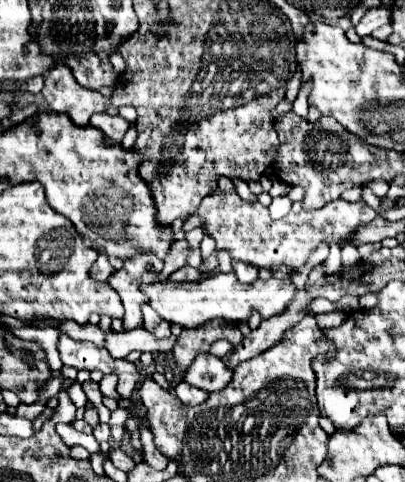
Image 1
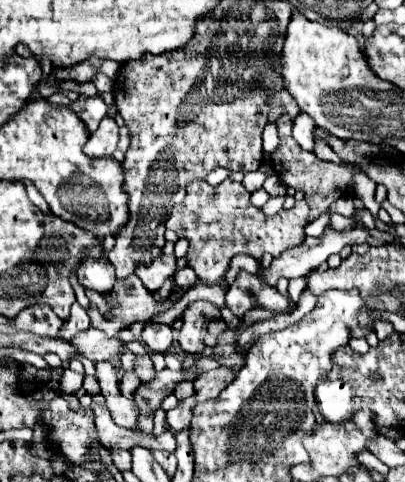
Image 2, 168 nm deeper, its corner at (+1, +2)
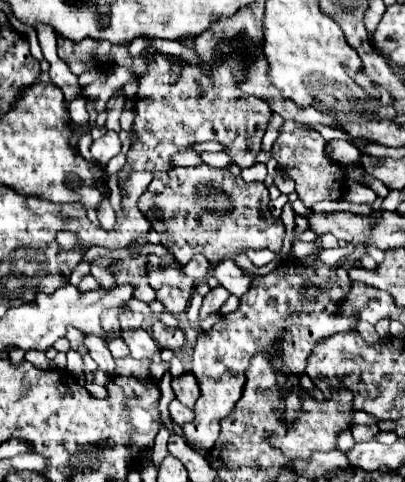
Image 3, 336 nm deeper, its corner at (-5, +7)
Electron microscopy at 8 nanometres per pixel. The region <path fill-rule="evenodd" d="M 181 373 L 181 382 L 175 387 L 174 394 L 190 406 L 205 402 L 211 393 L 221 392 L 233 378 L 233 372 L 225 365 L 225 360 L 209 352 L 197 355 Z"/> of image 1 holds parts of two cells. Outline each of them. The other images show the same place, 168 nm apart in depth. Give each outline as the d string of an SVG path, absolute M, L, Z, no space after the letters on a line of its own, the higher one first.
M209 352L197 355L181 373L181 379L187 384L210 394L224 390L233 378L233 372L225 365L225 360Z
M182 379L174 390L174 394L177 395L180 401L185 405L190 406L197 406L200 403L205 402L210 395L210 393L206 393L206 391L202 391L202 389L192 387L192 385L187 384L187 382Z

